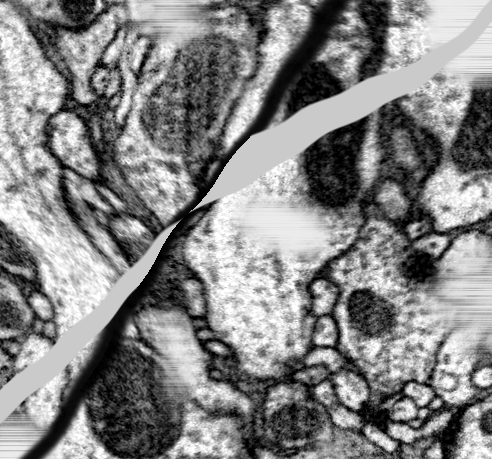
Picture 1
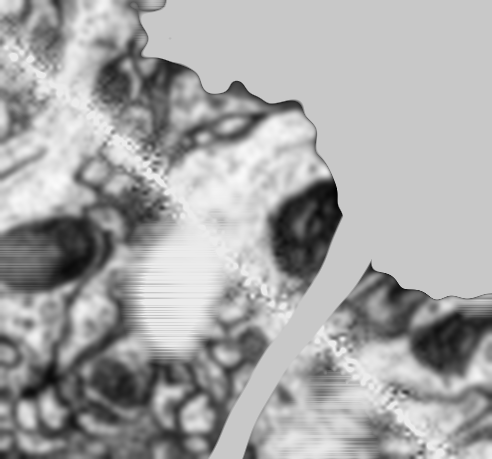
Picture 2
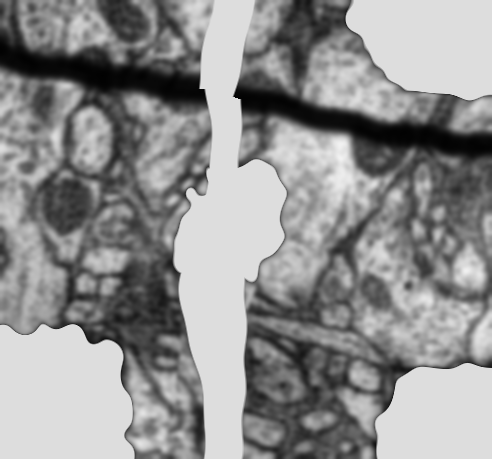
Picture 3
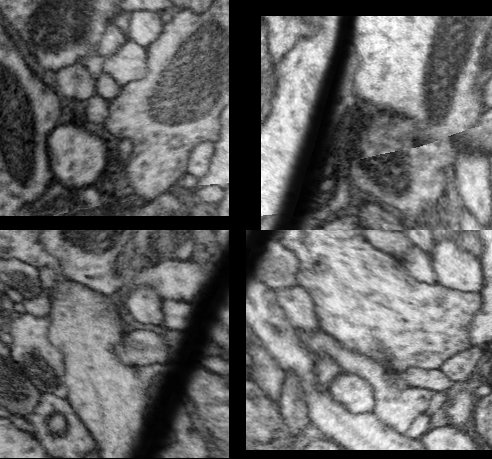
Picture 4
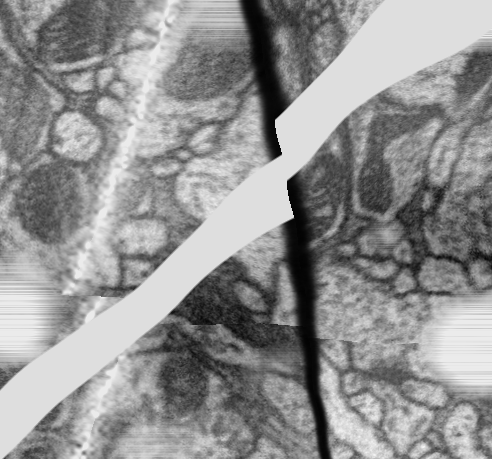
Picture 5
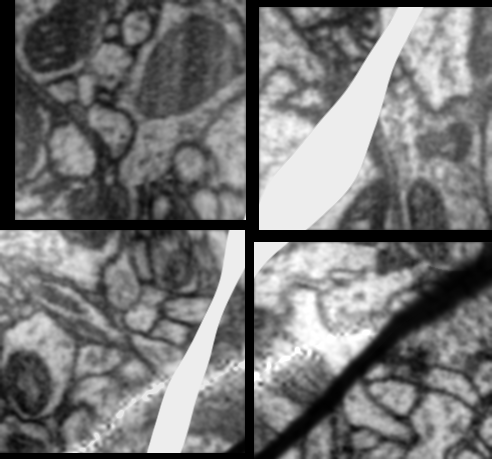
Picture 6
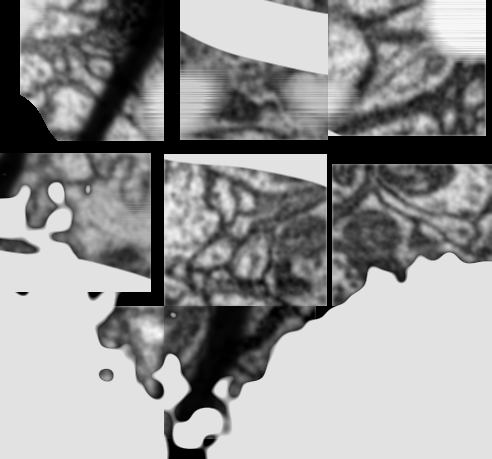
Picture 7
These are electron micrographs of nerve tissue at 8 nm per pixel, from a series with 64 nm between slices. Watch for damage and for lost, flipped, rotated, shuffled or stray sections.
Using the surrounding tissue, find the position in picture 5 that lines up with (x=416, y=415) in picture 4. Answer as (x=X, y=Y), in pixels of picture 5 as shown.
(x=418, y=434)

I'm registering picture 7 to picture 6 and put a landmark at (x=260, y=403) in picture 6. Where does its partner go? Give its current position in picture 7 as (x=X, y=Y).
(x=146, y=355)

